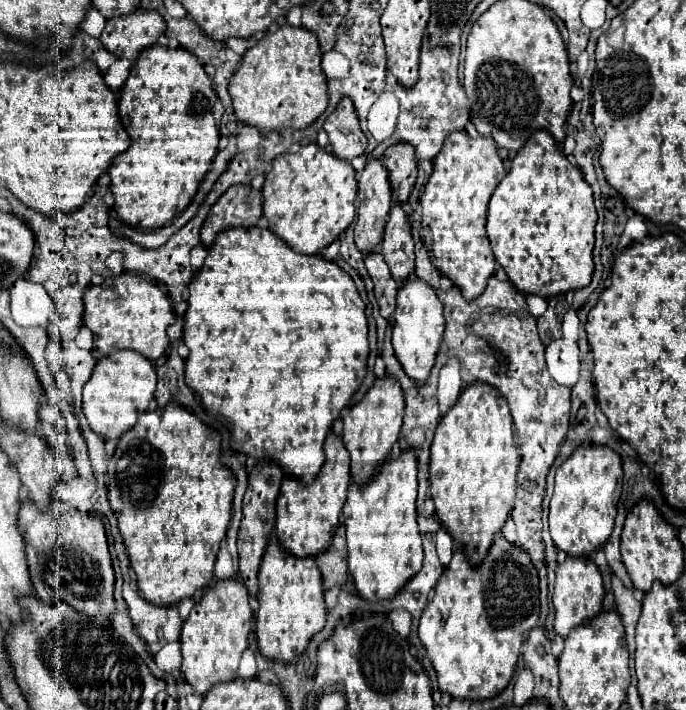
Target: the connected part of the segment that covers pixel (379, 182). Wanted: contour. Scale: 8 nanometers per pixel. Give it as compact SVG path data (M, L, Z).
M368 159L360 175L358 187L358 221L354 227L356 245L362 253L370 253L382 241L382 231L388 221L388 211L392 203L390 179L382 159Z

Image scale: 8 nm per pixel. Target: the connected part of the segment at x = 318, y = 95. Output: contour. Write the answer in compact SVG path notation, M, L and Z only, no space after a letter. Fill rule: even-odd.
M284 23L276 31L264 33L264 37L242 55L242 67L238 67L228 85L238 121L254 125L262 133L282 127L308 127L328 103L326 75L320 59L318 39L304 27Z

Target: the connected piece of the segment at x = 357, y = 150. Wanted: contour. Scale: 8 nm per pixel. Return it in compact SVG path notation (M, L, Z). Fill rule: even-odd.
M342 97L338 107L324 121L324 129L330 137L330 145L336 157L350 161L364 153L368 141L360 129L354 103L348 97Z

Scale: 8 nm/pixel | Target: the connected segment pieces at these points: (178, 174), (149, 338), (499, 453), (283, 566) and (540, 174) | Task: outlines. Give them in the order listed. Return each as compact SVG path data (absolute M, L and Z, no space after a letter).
M150 45L140 51L118 97L118 117L132 143L108 169L114 209L124 223L158 229L188 207L218 153L220 131L212 117L216 99L204 65L188 49Z
M136 273L106 277L100 285L84 291L84 323L94 335L94 349L110 355L120 349L132 349L156 361L170 345L166 329L176 321L168 295L150 279Z
M474 381L462 389L454 407L442 415L434 441L430 447L430 493L436 503L436 515L456 543L466 547L470 563L480 563L490 549L494 535L502 529L506 517L512 511L516 495L516 471L520 465L520 455L512 441L512 417L506 399L488 383Z
M272 539L262 557L258 591L258 615L256 615L256 637L262 655L270 659L292 661L306 649L308 641L326 623L324 585L322 573L318 571L314 557L296 557L286 551L276 539Z
M536 131L516 153L510 163L510 171L496 187L490 205L488 205L488 239L492 243L492 251L496 261L504 267L508 279L514 283L518 291L554 297L566 293L568 289L582 289L590 283L594 263L594 225L596 225L596 209L592 201L592 191L584 181L582 171L568 161L562 147L548 131Z

